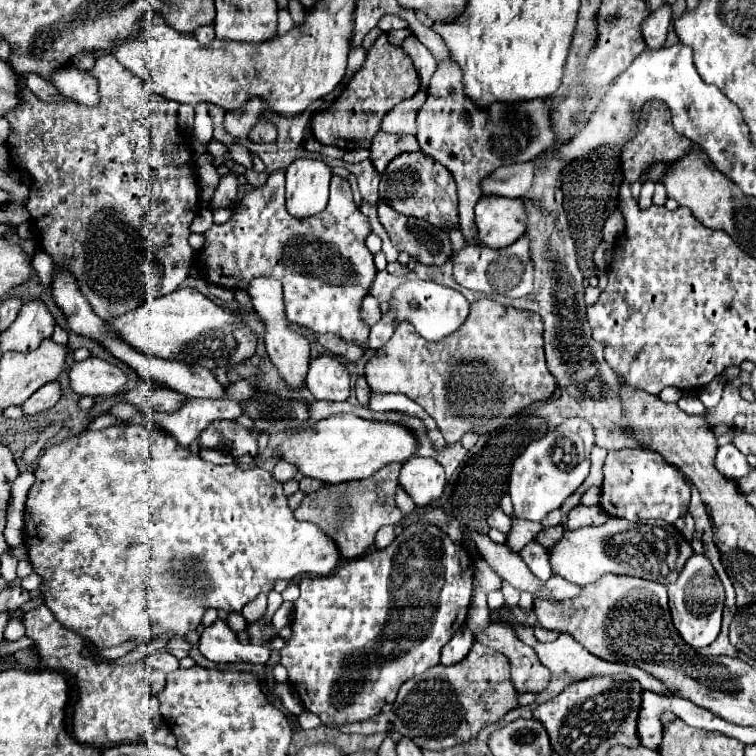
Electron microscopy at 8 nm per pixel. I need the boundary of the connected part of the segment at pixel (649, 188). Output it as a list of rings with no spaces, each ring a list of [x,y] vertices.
[[[645,181],[643,189],[641,189],[641,195],[639,195],[639,201],[637,201],[641,211],[651,205],[651,197],[653,197],[653,181]]]

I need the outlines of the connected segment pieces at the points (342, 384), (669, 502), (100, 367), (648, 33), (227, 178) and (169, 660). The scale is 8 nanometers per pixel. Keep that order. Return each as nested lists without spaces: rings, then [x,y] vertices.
[[[329,355],[311,359],[305,385],[315,399],[345,401],[351,389],[345,361],[339,357],[329,357]]]
[[[619,449],[607,453],[601,485],[601,507],[607,515],[627,521],[663,519],[675,523],[689,509],[689,495],[691,491],[685,475],[659,453],[649,449]]]
[[[97,357],[77,361],[69,371],[69,379],[75,393],[93,397],[117,395],[127,383],[127,375],[119,367]]]
[[[671,5],[659,7],[657,11],[653,11],[653,15],[649,15],[649,19],[645,19],[643,35],[649,49],[665,47],[669,25],[671,25]]]
[[[233,173],[229,175],[223,175],[217,189],[215,189],[215,195],[211,199],[211,209],[219,209],[219,207],[233,207],[233,203],[237,203],[239,199],[239,193],[237,193],[237,179]]]
[[[153,653],[153,655],[145,657],[145,663],[149,663],[149,667],[153,667],[153,669],[161,669],[163,673],[171,673],[171,671],[179,669],[177,657],[173,657],[171,653]]]

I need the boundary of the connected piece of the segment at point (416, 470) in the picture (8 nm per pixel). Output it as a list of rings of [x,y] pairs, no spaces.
[[[413,457],[403,463],[399,483],[413,497],[415,505],[429,505],[445,489],[445,469],[431,457]]]

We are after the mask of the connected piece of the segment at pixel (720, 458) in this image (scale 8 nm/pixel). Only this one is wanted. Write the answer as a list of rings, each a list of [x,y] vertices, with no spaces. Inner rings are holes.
[[[725,443],[719,447],[715,465],[717,465],[717,471],[721,471],[721,475],[725,475],[729,479],[741,479],[753,471],[753,467],[747,463],[745,455],[737,447],[733,447],[733,443]]]

